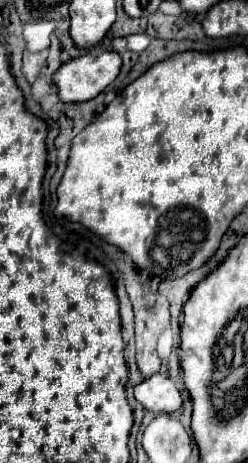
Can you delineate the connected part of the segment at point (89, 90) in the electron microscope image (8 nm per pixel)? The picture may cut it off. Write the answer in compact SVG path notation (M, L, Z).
M92 51L64 63L52 77L62 103L84 103L100 95L120 73L122 59L114 51Z

